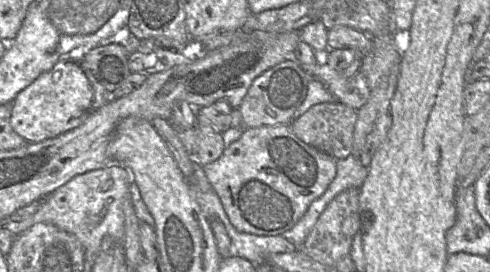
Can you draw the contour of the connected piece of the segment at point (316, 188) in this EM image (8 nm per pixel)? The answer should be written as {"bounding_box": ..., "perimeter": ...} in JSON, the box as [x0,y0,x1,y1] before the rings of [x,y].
{"bounding_box":[203,125,336,236],"perimeter":[[[289,125],[260,126],[244,128],[239,139],[227,146],[217,160],[203,166],[203,171],[214,191],[219,196],[230,223],[237,231],[258,236],[282,236],[284,232],[290,230],[302,218],[311,202],[325,193],[336,176],[336,159],[304,143],[291,131]]]}

